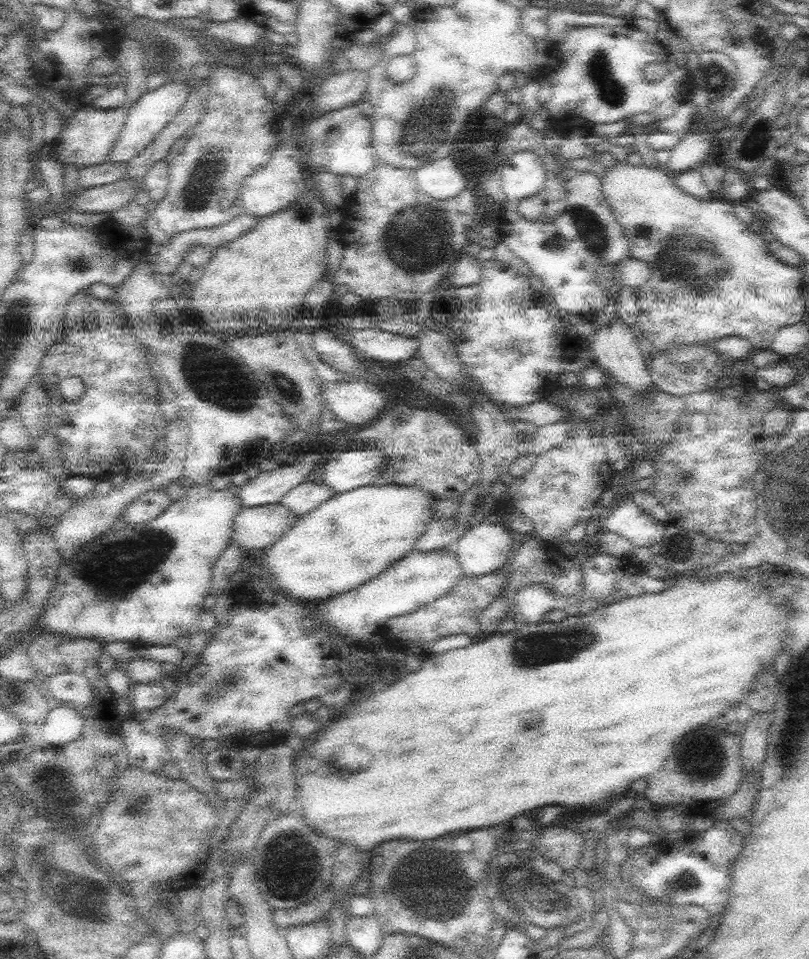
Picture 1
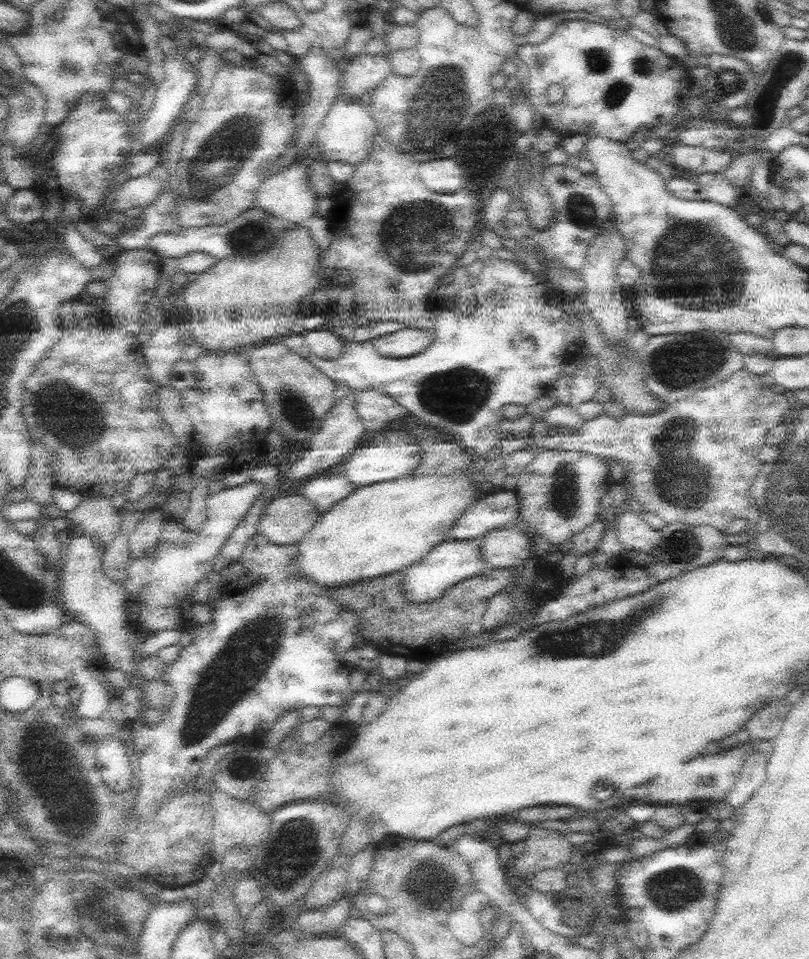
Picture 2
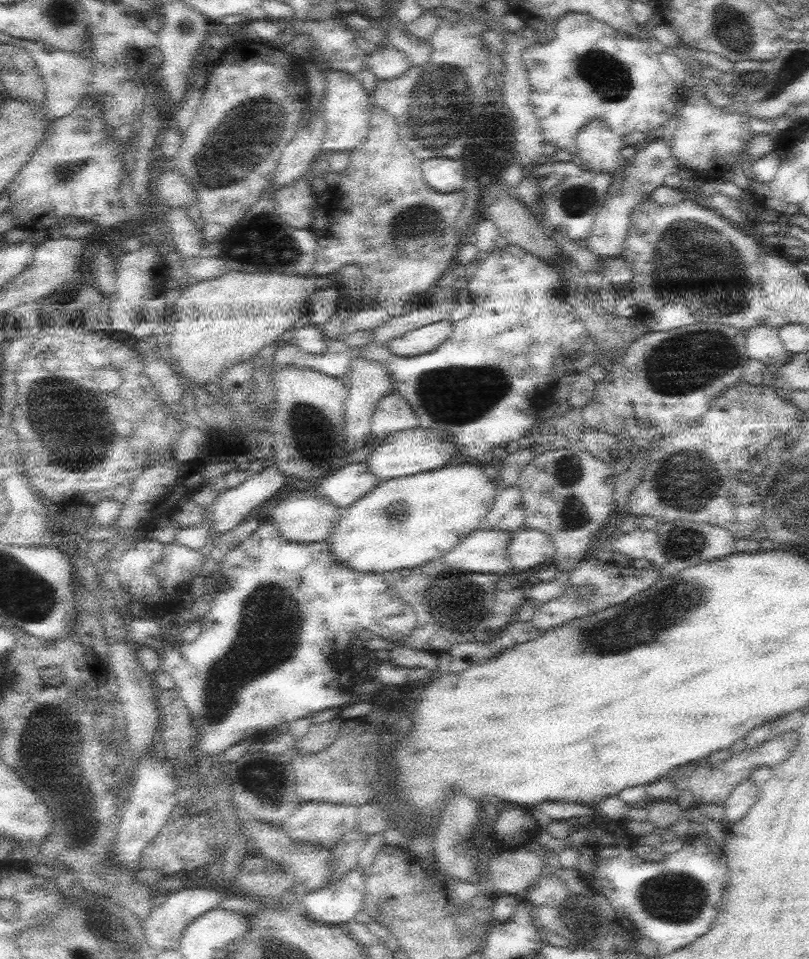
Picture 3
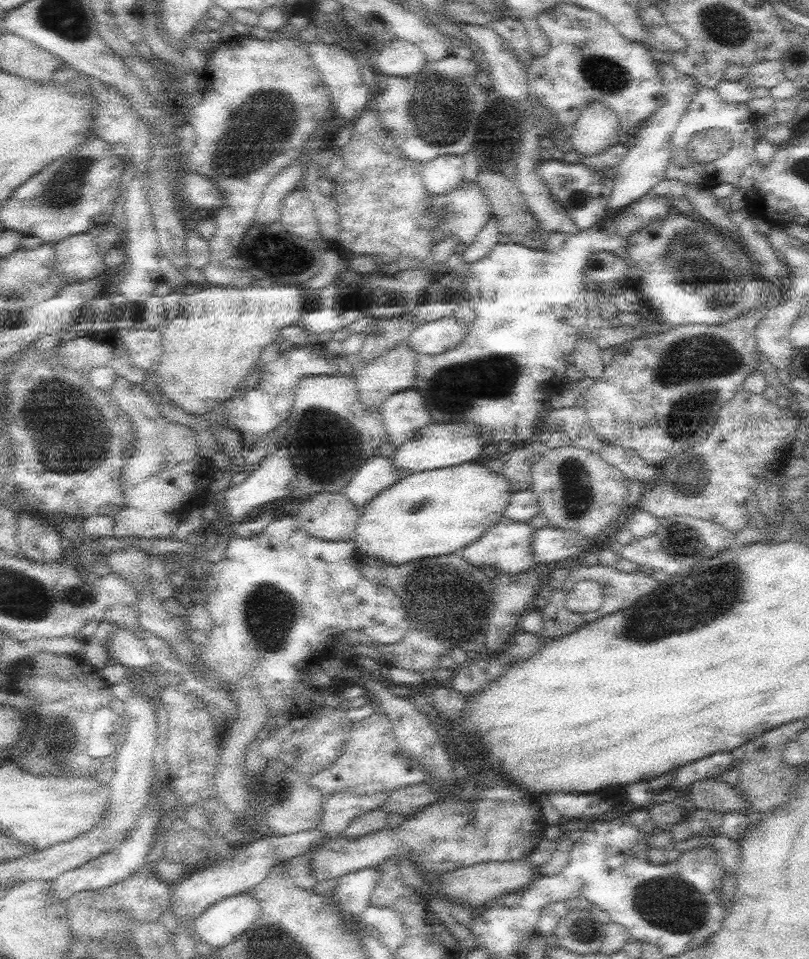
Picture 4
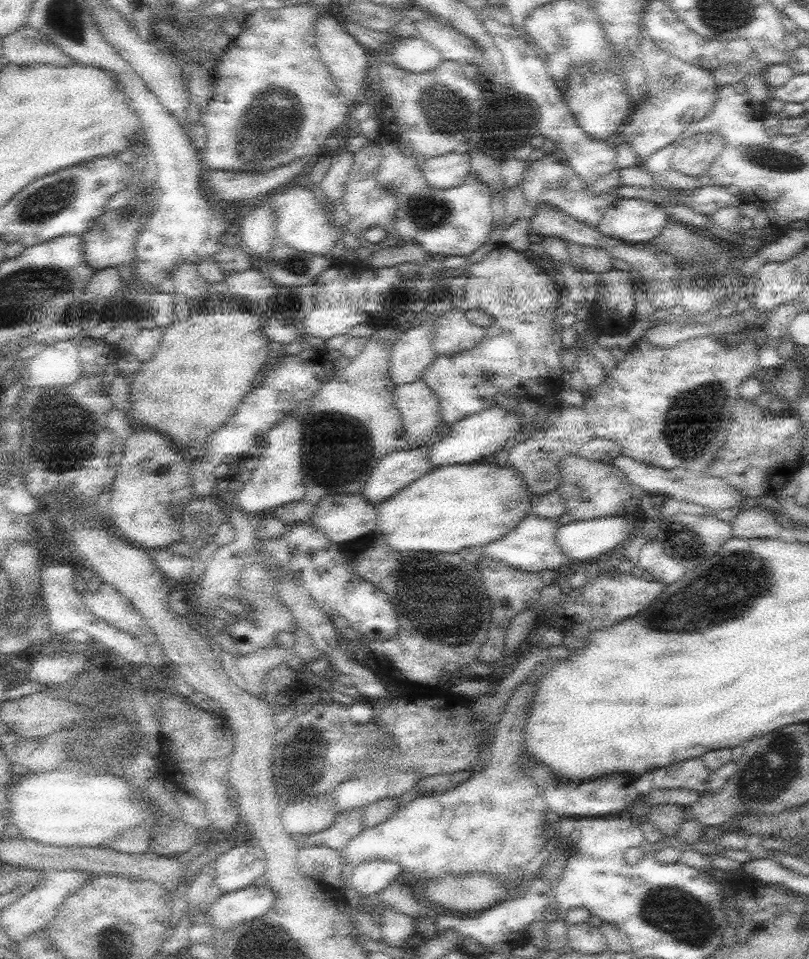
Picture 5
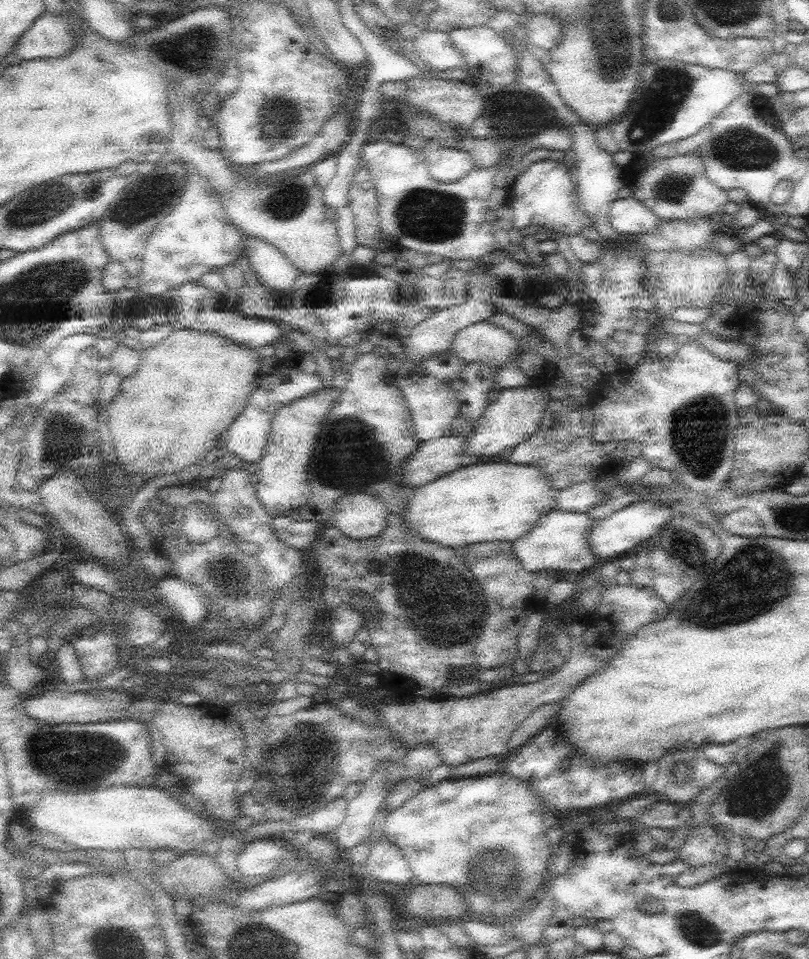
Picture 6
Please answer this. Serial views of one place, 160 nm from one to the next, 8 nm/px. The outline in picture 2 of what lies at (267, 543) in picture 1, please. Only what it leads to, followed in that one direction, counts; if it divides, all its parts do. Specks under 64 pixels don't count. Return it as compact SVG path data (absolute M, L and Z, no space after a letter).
M299 492L290 496L276 496L260 514L258 519L257 533L262 533L266 538L274 544L291 545L300 542L310 529L318 523L318 519L322 517L323 512L320 512L314 501L307 499Z

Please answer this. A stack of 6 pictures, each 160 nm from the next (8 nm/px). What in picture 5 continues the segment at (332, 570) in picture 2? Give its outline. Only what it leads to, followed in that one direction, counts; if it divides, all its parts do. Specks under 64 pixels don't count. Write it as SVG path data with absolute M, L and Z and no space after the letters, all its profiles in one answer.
M471 463L438 467L378 506L376 532L384 535L387 544L398 552L458 552L473 547L484 548L518 527L528 516L533 497L524 478L507 464Z

